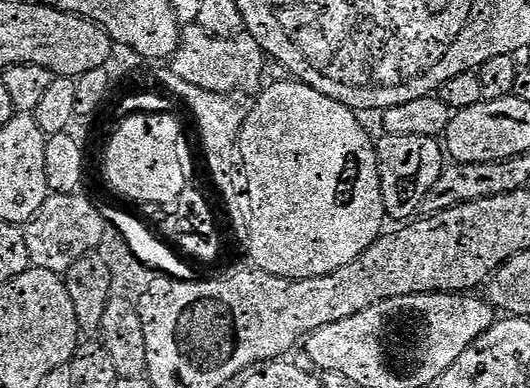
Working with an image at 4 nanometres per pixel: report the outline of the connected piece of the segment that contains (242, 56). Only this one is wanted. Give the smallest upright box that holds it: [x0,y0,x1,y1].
[170,24,266,99]

